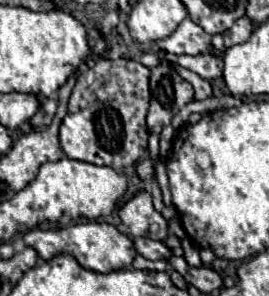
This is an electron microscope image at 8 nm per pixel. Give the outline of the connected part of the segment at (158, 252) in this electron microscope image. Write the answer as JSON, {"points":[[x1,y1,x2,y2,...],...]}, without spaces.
{"points":[[135,238,135,248,141,256,149,258,149,260,169,260,173,254,171,250,159,242,159,240,151,240,151,238]]}

